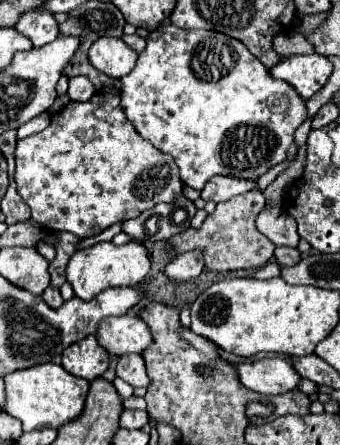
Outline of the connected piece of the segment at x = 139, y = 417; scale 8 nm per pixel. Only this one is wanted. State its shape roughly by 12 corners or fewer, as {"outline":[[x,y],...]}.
{"outline":[[124,410],[122,428],[142,428],[148,424],[148,412]]}

